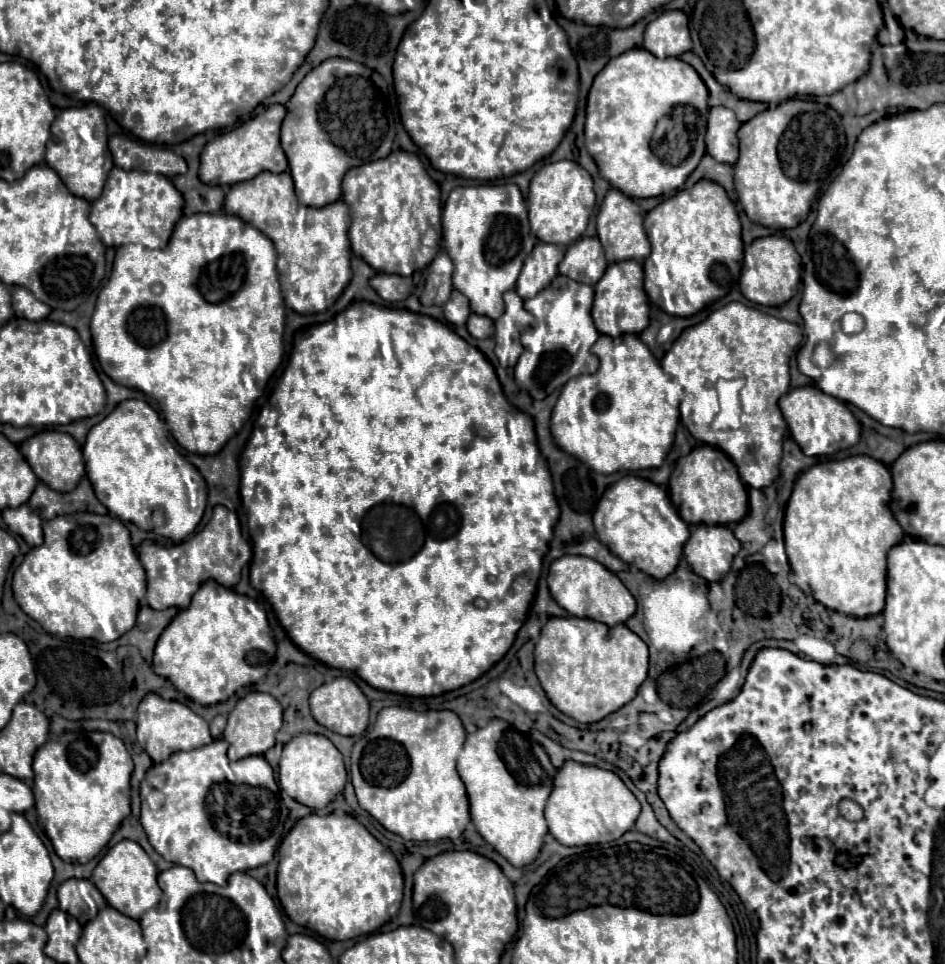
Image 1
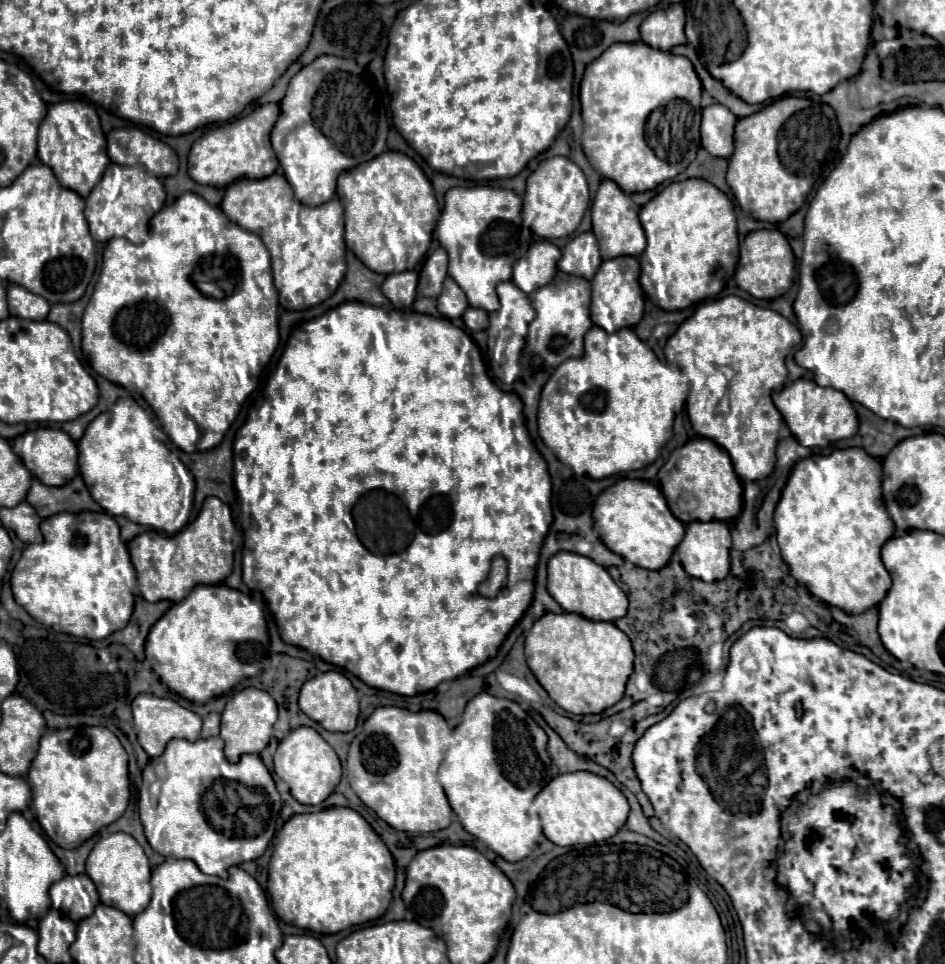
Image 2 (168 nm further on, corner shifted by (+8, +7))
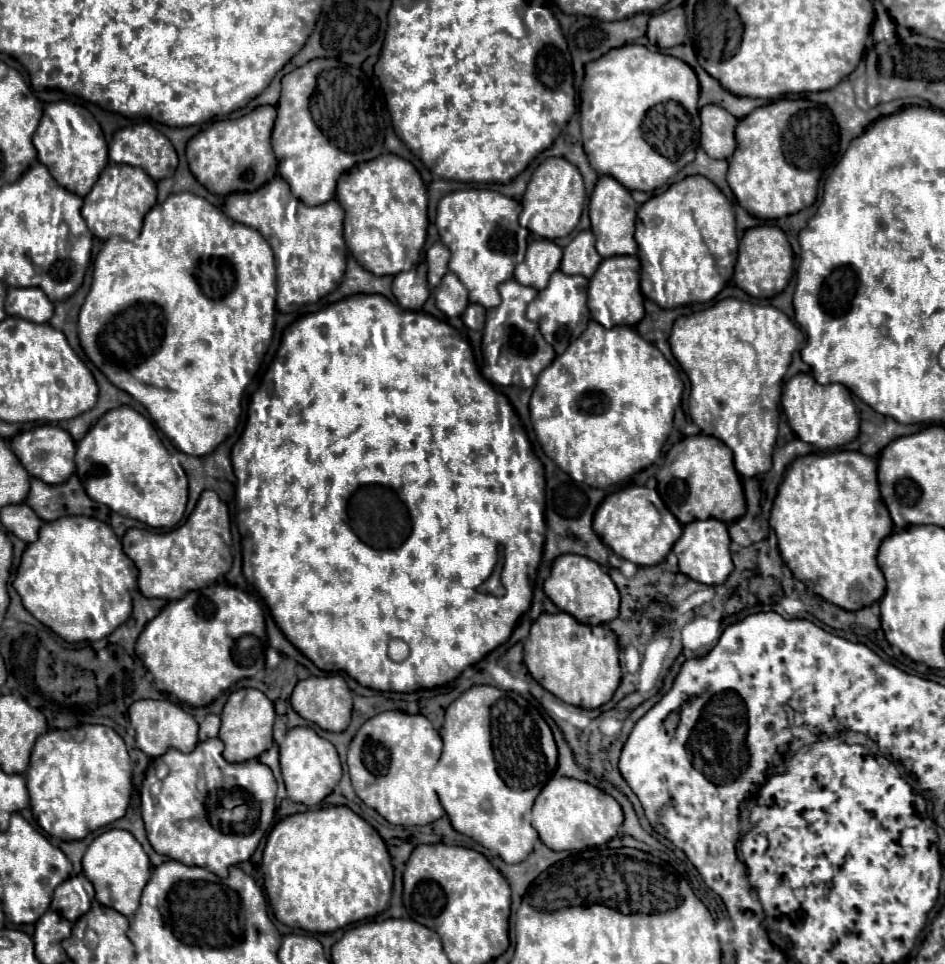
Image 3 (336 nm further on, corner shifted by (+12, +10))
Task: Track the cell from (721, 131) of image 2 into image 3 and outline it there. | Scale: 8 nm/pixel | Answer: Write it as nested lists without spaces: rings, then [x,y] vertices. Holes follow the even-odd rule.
[[[705,105],[701,109],[701,147],[705,149],[705,153],[713,159],[729,159],[735,151],[735,125],[737,125],[737,119],[727,113],[725,109],[721,109],[719,105]]]

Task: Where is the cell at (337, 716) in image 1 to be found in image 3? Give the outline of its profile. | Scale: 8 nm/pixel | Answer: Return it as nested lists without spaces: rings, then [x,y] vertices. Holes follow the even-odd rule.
[[[325,675],[325,677],[309,677],[295,685],[291,695],[293,709],[307,721],[317,723],[325,731],[343,731],[351,721],[353,709],[353,693],[347,687],[341,675]]]

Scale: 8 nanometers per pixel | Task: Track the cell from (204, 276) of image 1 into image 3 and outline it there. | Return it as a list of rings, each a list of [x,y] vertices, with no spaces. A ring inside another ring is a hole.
[[[189,191],[173,193],[167,197],[165,203],[155,205],[143,221],[143,231],[135,241],[125,241],[121,237],[109,237],[103,243],[103,249],[99,251],[95,265],[93,265],[93,283],[91,291],[81,307],[78,316],[78,336],[85,355],[95,363],[95,367],[107,375],[107,379],[133,395],[147,411],[149,418],[161,429],[173,447],[187,455],[207,455],[211,453],[223,439],[227,439],[235,427],[237,419],[241,415],[241,395],[245,387],[249,385],[251,377],[255,375],[261,357],[265,355],[271,337],[273,337],[273,323],[275,323],[276,310],[276,269],[273,265],[273,251],[269,243],[263,239],[257,229],[251,229],[243,223],[237,223],[229,219],[223,211],[213,207],[207,199],[193,195]]]

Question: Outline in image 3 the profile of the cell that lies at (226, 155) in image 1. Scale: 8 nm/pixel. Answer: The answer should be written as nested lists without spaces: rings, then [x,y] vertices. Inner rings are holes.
[[[271,105],[257,107],[239,119],[215,121],[187,143],[187,161],[191,173],[215,195],[235,191],[255,191],[277,173],[277,161],[271,149],[271,129],[277,111]]]

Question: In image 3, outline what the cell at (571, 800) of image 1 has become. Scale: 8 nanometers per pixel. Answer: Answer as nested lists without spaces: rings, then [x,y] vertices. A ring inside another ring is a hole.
[[[555,775],[535,799],[533,827],[541,841],[553,851],[581,851],[595,845],[603,845],[613,839],[623,823],[623,811],[619,803],[605,791],[579,779]]]

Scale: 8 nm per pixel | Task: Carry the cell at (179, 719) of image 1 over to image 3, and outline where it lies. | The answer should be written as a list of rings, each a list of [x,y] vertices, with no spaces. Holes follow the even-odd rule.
[[[141,699],[135,701],[129,707],[129,717],[131,717],[131,725],[135,729],[135,739],[137,739],[137,747],[147,753],[149,757],[161,757],[169,747],[179,749],[183,753],[193,751],[193,747],[197,745],[197,731],[199,725],[195,721],[193,715],[189,715],[187,711],[183,711],[179,705],[171,703],[171,701],[153,701],[153,699]]]

